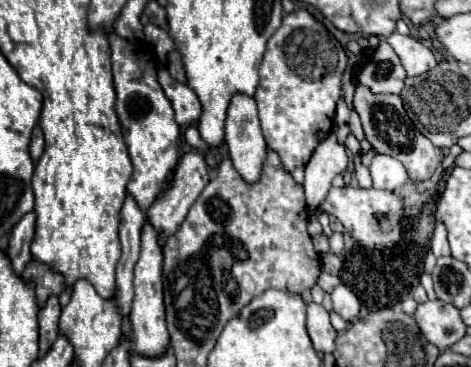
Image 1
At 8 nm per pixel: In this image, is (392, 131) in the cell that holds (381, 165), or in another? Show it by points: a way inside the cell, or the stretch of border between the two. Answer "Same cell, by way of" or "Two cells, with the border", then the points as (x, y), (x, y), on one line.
Two cells, with the border (377, 154), (391, 155), (391, 157), (395, 157), (395, 159), (398, 159), (405, 166), (405, 169), (408, 173), (408, 177)

